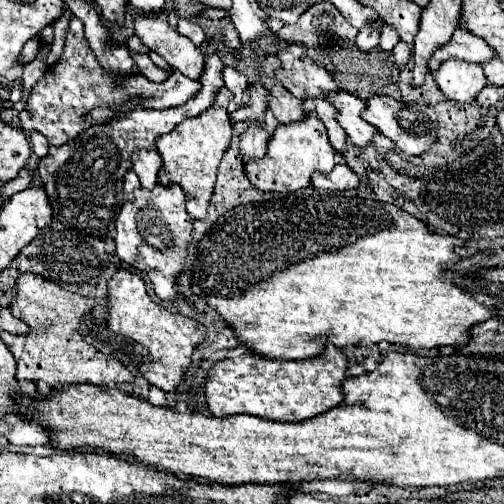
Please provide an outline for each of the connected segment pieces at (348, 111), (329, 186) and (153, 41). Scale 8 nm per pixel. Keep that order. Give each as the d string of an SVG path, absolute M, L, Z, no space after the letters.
M336 92L332 94L332 106L338 110L340 126L346 130L346 134L356 146L364 148L374 140L374 136L378 134L378 128L374 128L360 116L366 106L364 100L348 92Z
M336 164L328 174L312 176L312 186L318 190L352 190L360 186L360 180L346 164Z
M134 16L136 36L154 52L164 56L168 64L192 80L200 80L206 56L190 38L174 32L174 28L154 16Z

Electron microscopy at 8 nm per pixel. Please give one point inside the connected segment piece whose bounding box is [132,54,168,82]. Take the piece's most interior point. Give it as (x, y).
(147, 67)

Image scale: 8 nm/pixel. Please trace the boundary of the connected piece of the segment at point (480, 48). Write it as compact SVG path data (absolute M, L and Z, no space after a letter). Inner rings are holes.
M456 28L452 36L452 44L446 44L444 48L438 48L432 56L432 64L446 62L446 60L462 60L462 62L474 62L474 64L486 64L488 60L494 60L498 54L492 52L492 48L472 34L466 28Z

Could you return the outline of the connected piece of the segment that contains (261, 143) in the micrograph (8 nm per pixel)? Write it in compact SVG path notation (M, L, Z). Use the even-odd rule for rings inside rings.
M250 126L242 140L240 140L240 156L244 162L248 160L260 160L266 154L266 142L268 142L268 132L258 126Z

